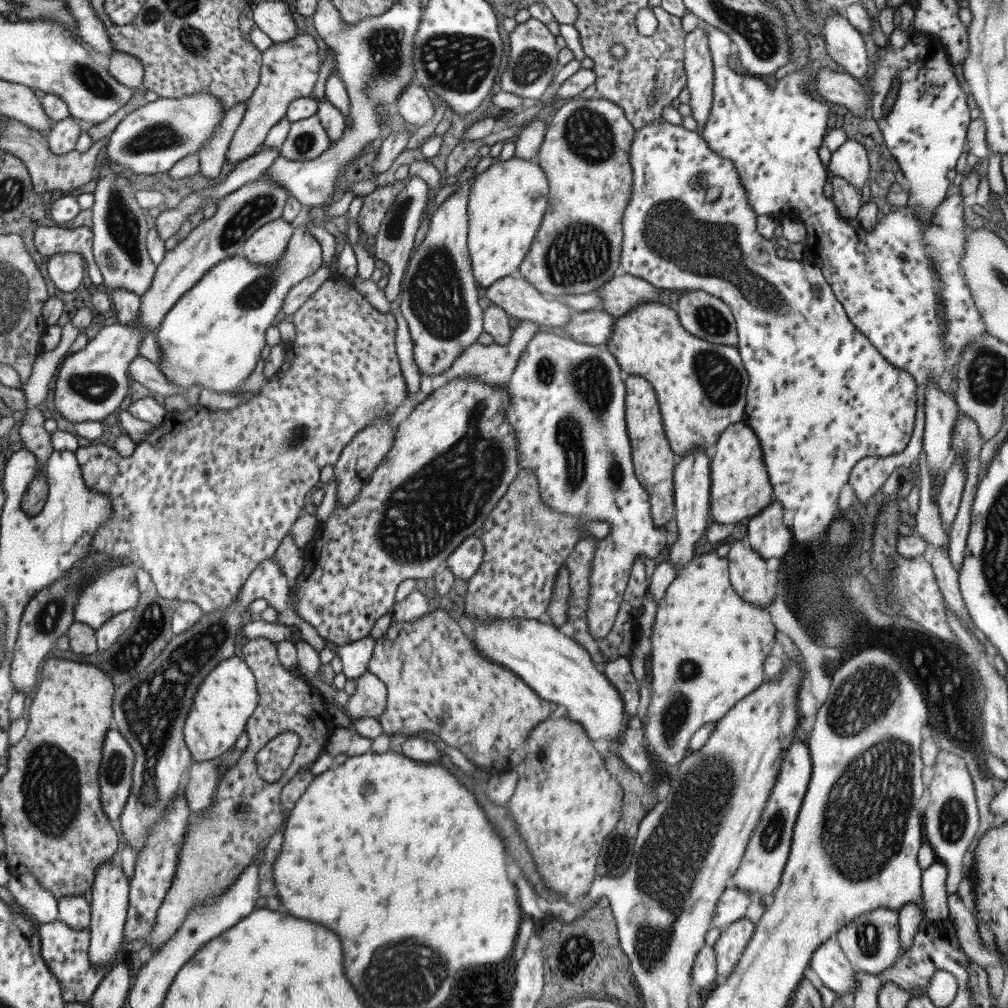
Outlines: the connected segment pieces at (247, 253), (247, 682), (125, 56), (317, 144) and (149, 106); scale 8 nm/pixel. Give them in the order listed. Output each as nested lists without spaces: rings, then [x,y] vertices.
[[[282,217],[261,226],[246,240],[240,254],[258,265],[272,265],[276,263],[288,247],[292,237],[292,224]]]
[[[226,658],[211,670],[196,691],[192,709],[183,726],[184,740],[193,762],[215,759],[236,744],[255,713],[258,696],[254,674],[242,658]]]
[[[112,51],[108,71],[116,81],[128,88],[134,89],[144,80],[142,61],[126,51]]]
[[[317,114],[291,123],[280,154],[292,161],[311,161],[330,146],[330,139]]]
[[[208,92],[146,101],[140,108],[128,113],[112,131],[106,144],[105,160],[126,173],[132,172],[132,175],[152,176],[169,172],[178,160],[200,151],[226,113],[228,110],[224,110],[222,102]]]

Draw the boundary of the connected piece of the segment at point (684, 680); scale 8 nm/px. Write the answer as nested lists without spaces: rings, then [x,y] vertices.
[[[710,552],[695,556],[670,583],[664,598],[658,602],[650,643],[648,687],[651,700],[642,733],[648,739],[646,747],[654,759],[653,770],[659,776],[666,765],[675,765],[686,759],[692,735],[704,726],[720,721],[746,694],[751,694],[765,680],[763,665],[776,641],[776,627],[771,622],[766,606],[746,602],[732,588],[727,557]]]

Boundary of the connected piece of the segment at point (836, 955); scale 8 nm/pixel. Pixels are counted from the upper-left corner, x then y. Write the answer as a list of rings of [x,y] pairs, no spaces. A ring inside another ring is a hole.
[[[836,935],[820,944],[812,953],[809,968],[812,968],[824,986],[833,990],[837,996],[850,998],[855,994],[856,970],[846,958]]]

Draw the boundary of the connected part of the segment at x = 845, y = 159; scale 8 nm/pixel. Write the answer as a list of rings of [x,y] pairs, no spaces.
[[[847,139],[836,153],[832,154],[828,170],[834,176],[844,178],[851,186],[861,190],[864,182],[869,178],[868,155],[864,154],[860,143]]]

